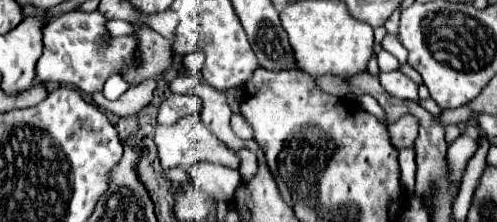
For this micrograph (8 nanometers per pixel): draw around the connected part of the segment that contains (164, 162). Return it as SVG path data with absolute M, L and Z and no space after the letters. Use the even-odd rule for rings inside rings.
M199 114L183 116L183 118L177 120L175 124L171 124L167 130L159 130L159 126L157 126L155 144L157 144L159 160L161 160L161 166L163 166L165 174L167 174L169 168L173 168L173 166L191 166L191 164L195 164L197 160L207 160L207 162L213 162L213 164L223 164L223 166L229 166L229 168L239 168L239 164L241 164L237 152L233 152L233 150L229 150L225 144L221 144L221 142L211 134L211 130L205 128L205 124L201 122L201 116L199 116Z

